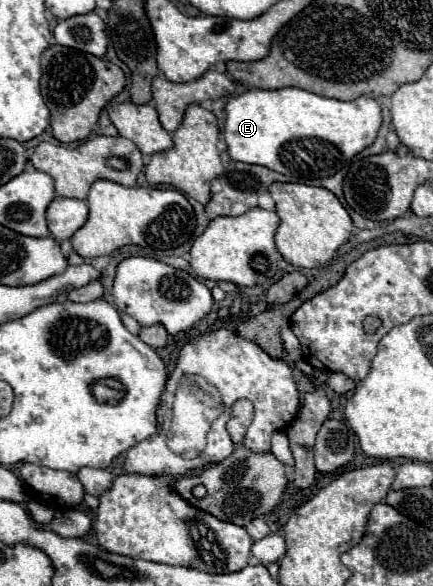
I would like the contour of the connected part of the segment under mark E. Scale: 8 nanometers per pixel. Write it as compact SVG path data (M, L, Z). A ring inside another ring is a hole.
M255 87L247 89L243 95L231 97L227 101L225 115L227 119L223 125L223 137L233 161L263 165L277 173L299 179L323 179L335 175L353 155L357 155L375 141L381 127L381 107L369 95L363 95L355 101L339 101L297 87L285 87L275 91Z

